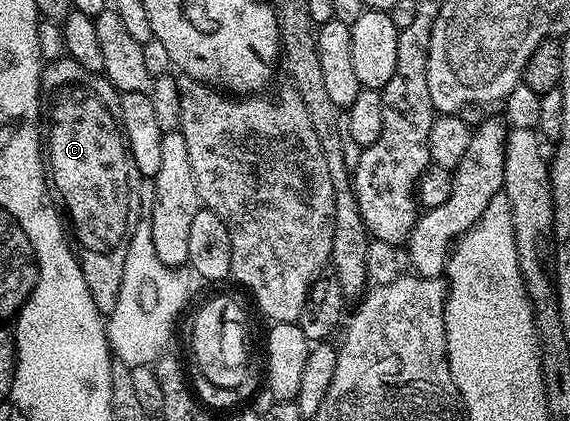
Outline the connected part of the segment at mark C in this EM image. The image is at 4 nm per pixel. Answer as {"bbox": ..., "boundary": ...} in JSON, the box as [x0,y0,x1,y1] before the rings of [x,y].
{"bbox":[42,56,132,316],"boundary":[[[69,56],[49,63],[42,71],[42,85],[48,88],[48,102],[50,98],[50,154],[48,150],[48,174],[52,179],[53,189],[56,191],[60,202],[60,197],[62,197],[63,203],[61,202],[61,205],[64,207],[64,218],[66,221],[64,229],[74,255],[78,257],[80,272],[84,272],[84,284],[88,284],[88,292],[92,292],[92,304],[96,304],[96,308],[104,316],[109,316],[112,308],[116,308],[117,298],[120,297],[120,280],[124,280],[124,256],[128,256],[128,244],[130,243],[130,231],[132,229],[132,182],[130,186],[130,174],[132,175],[132,163],[128,157],[124,135],[120,129],[120,122],[116,117],[115,111],[111,107],[111,111],[106,107],[105,100],[89,86],[89,82],[92,82],[90,73],[84,68],[80,68],[80,64],[76,64],[76,60],[72,60]]]}

